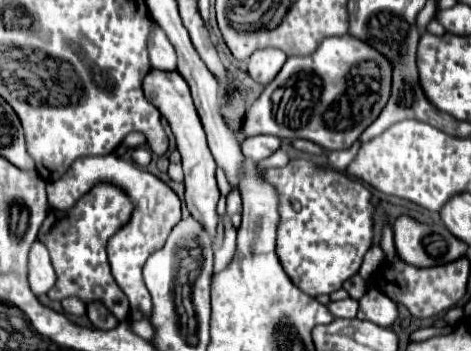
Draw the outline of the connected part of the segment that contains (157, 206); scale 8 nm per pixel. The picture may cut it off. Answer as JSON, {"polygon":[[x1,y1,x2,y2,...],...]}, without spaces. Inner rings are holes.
{"polygon":[[113,154,109,156,87,156,81,160,75,160,69,168,69,172,65,172,65,176,61,176,57,182,49,182,47,184,47,196,49,196,49,204,53,208,61,208,67,210,75,204,75,200,79,196,83,196,85,192,89,192,93,188,95,182,111,182,121,186,135,204,131,222,127,222,107,244,107,254,109,254,109,264,111,264,111,272,115,282,121,286,121,290,125,292,125,296,131,302,131,308,139,308,145,312,145,316,151,314,151,296,143,284,141,278,141,268,145,264,145,260,159,250,169,232,173,230,173,226,181,220,181,202,177,198,177,194,165,184,161,182,157,176,149,174,147,170,139,168,133,162,121,160]]}

